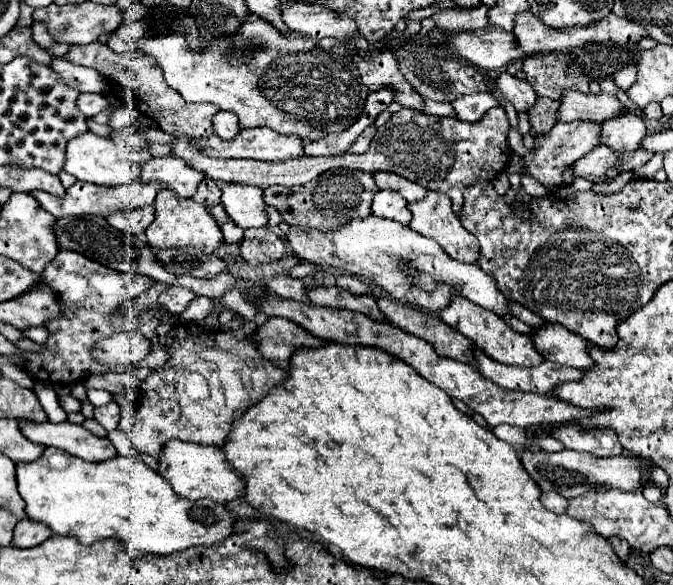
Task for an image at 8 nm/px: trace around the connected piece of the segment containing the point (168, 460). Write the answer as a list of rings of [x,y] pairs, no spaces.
[[[171,439],[171,443],[163,447],[163,455],[159,457],[159,475],[163,475],[169,481],[169,485],[177,495],[191,501],[213,499],[217,503],[225,503],[243,497],[245,493],[245,481],[229,465],[223,451],[213,445],[199,445]]]

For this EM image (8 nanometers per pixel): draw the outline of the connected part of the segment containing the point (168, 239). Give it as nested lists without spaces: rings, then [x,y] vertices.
[[[163,189],[157,193],[155,221],[145,231],[145,237],[151,247],[173,247],[173,249],[197,247],[197,249],[203,249],[207,255],[211,255],[223,243],[223,233],[221,233],[219,225],[215,223],[213,215],[207,211],[207,207],[199,205],[193,199],[183,199],[183,197],[175,195],[175,191],[171,191],[171,189]]]

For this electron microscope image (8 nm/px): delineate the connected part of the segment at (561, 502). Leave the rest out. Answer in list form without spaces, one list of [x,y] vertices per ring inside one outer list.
[[[555,491],[543,493],[543,495],[541,495],[541,503],[543,503],[547,509],[551,509],[553,513],[565,513],[565,509],[567,509],[567,499],[561,497],[561,495],[555,493]]]

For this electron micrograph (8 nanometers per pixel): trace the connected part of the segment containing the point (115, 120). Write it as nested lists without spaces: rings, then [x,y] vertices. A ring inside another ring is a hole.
[[[117,107],[113,113],[111,113],[111,127],[113,129],[123,129],[127,125],[131,125],[135,119],[139,117],[139,113],[131,107]]]

